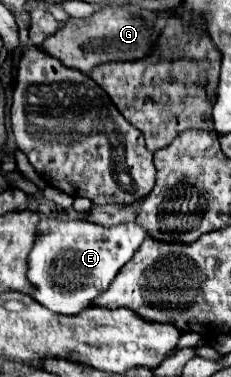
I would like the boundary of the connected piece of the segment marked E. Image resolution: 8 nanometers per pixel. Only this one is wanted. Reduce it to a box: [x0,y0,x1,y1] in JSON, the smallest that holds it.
[28,218,148,316]

